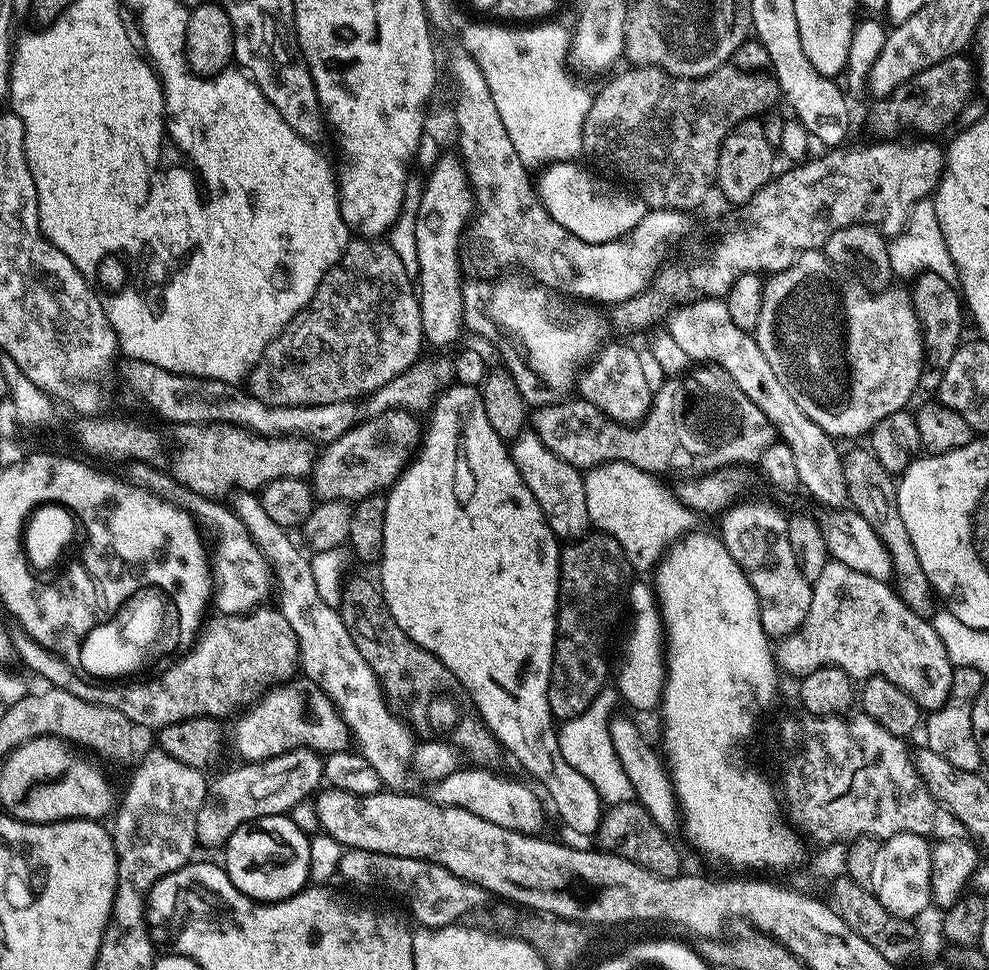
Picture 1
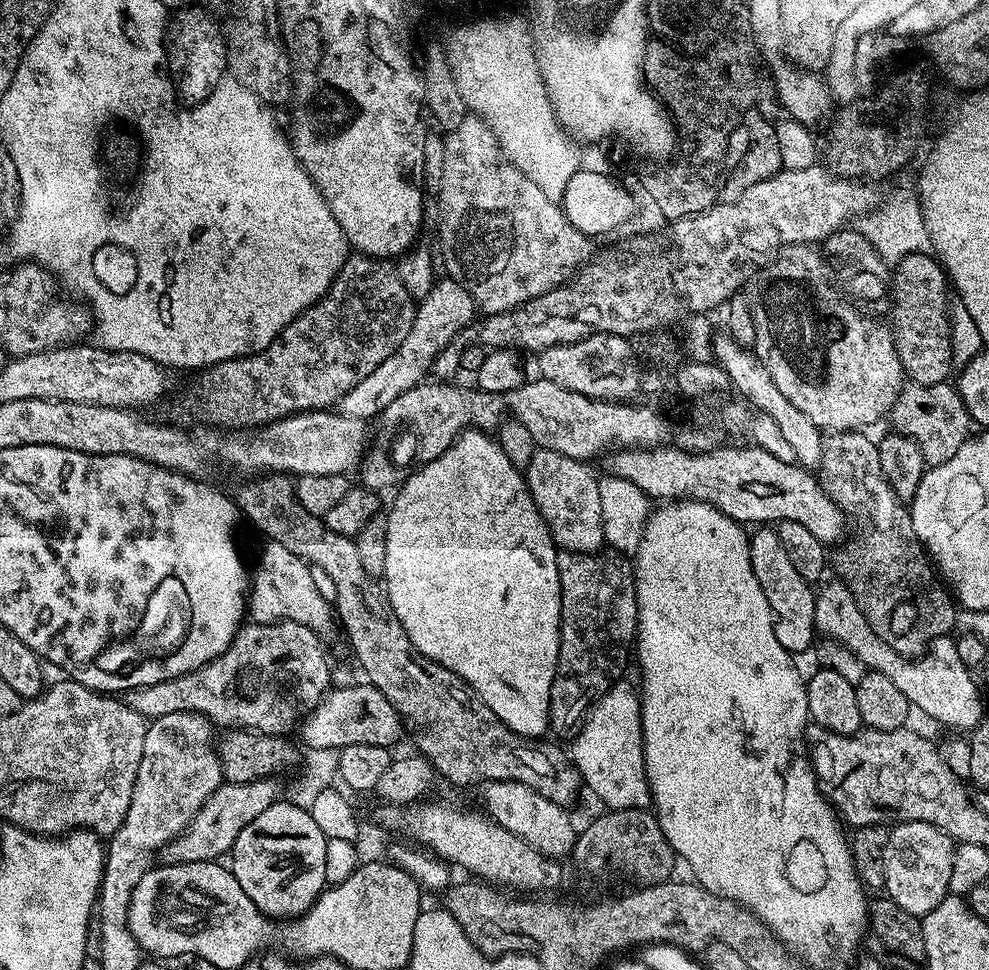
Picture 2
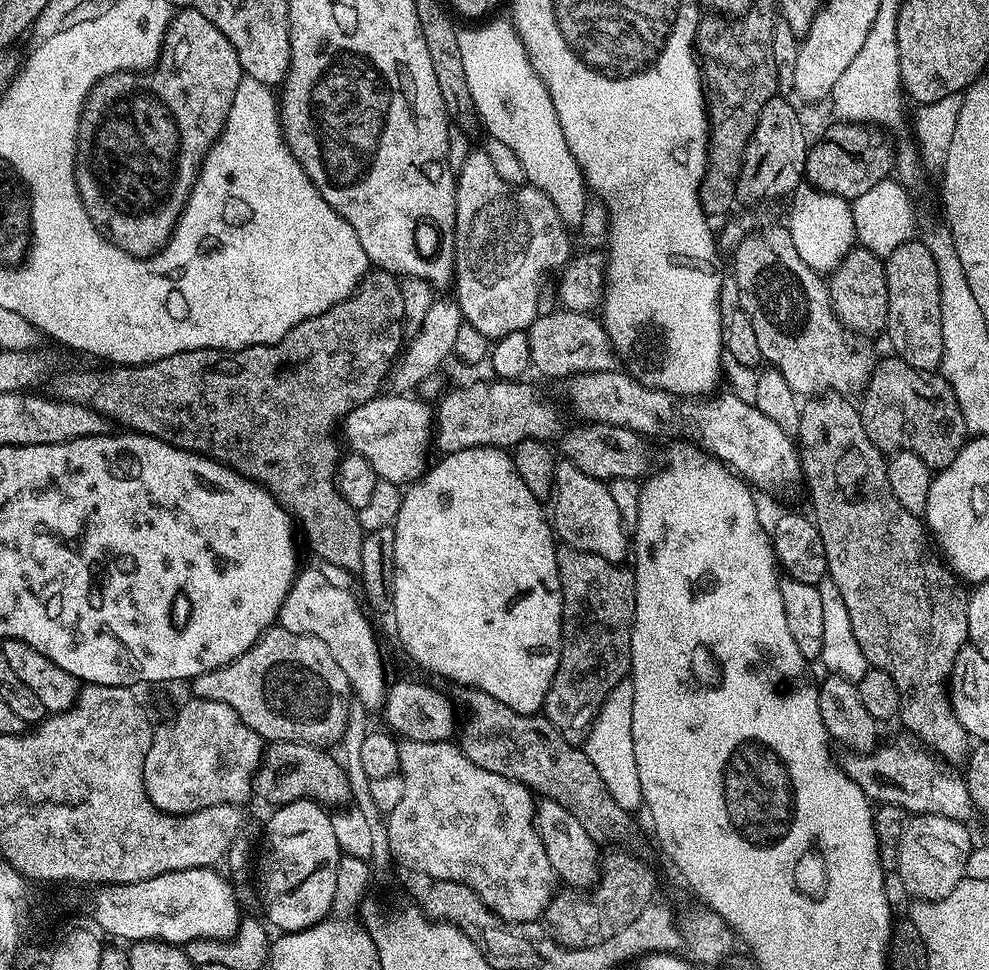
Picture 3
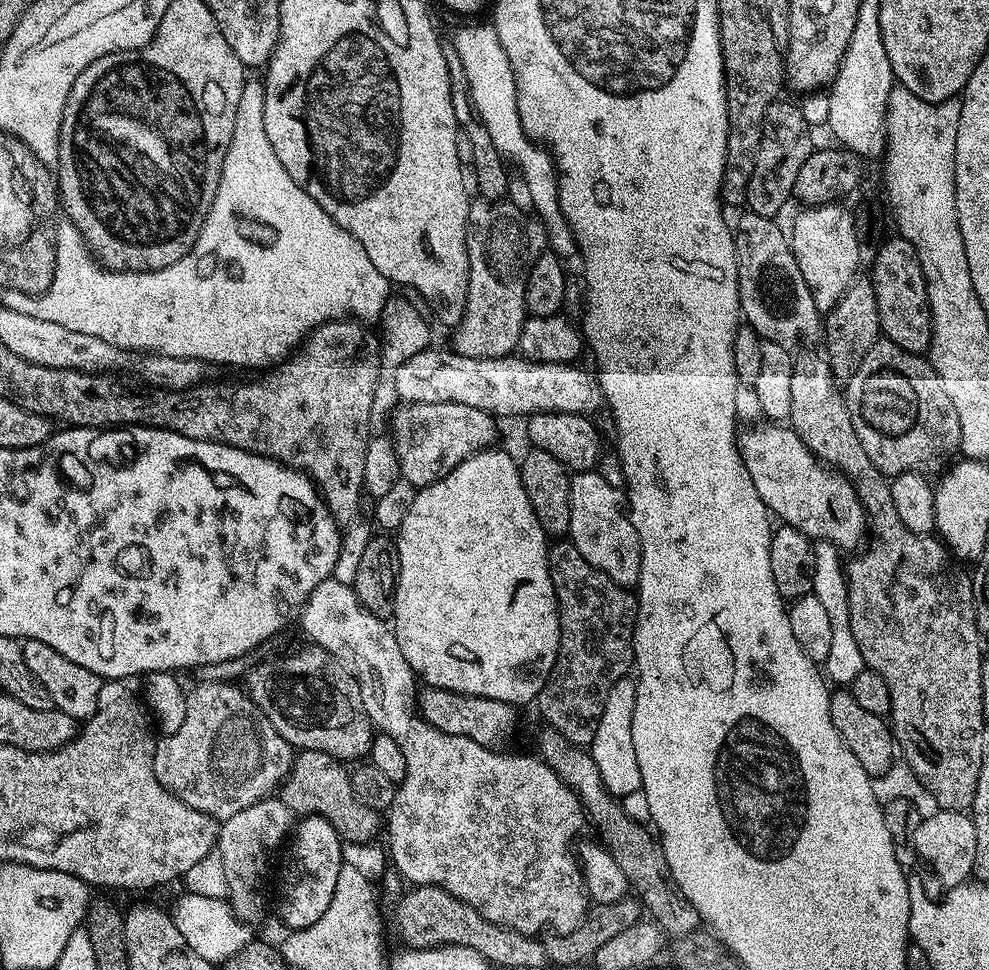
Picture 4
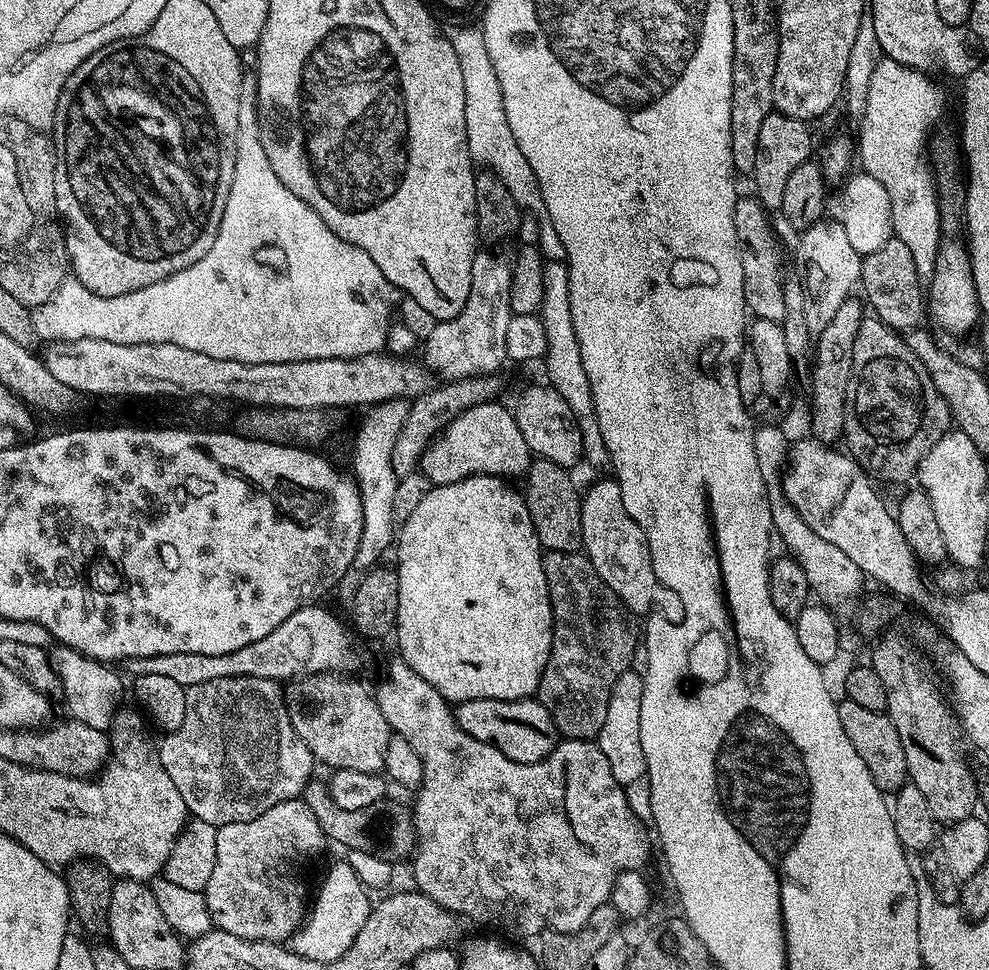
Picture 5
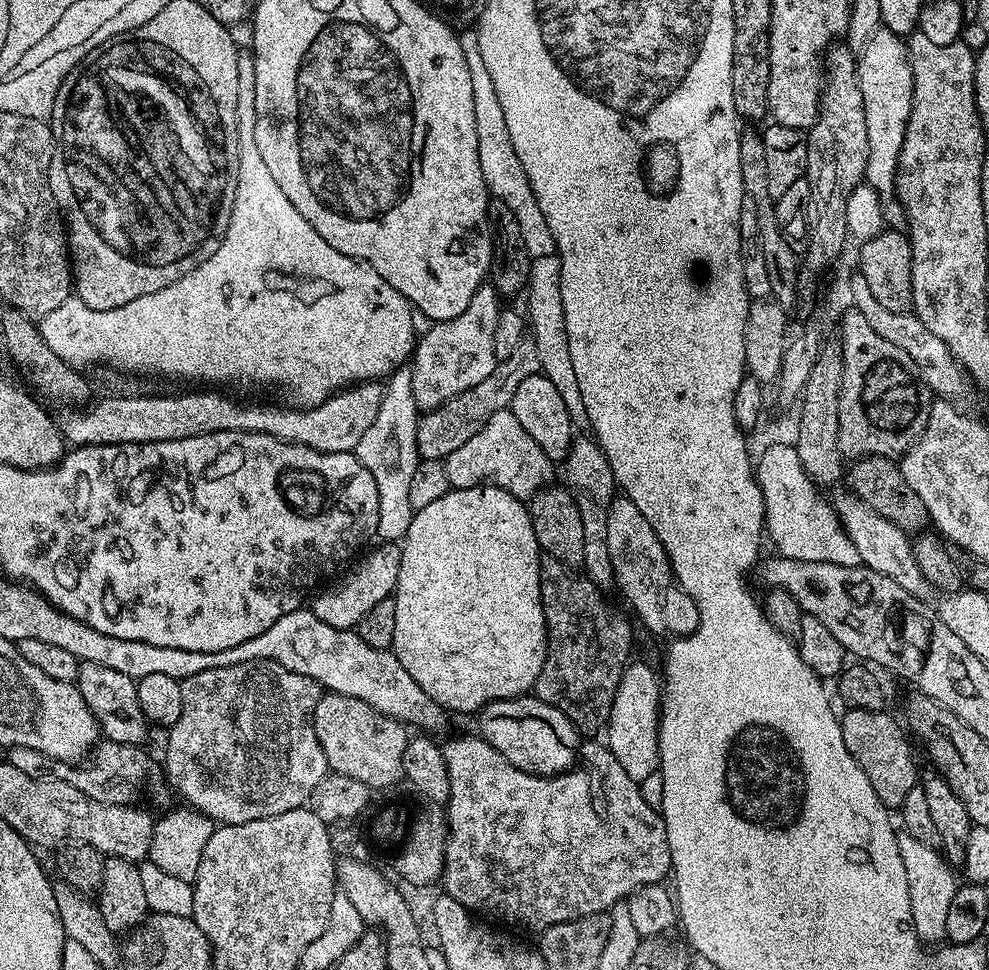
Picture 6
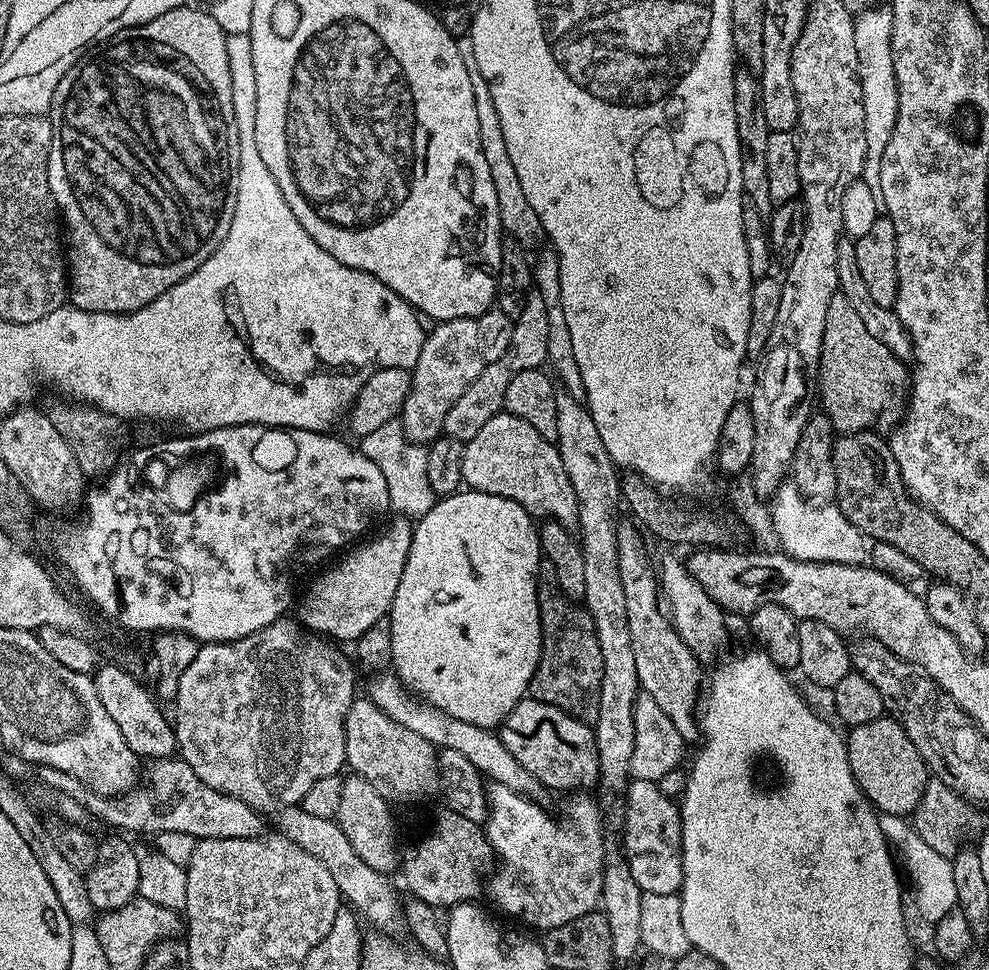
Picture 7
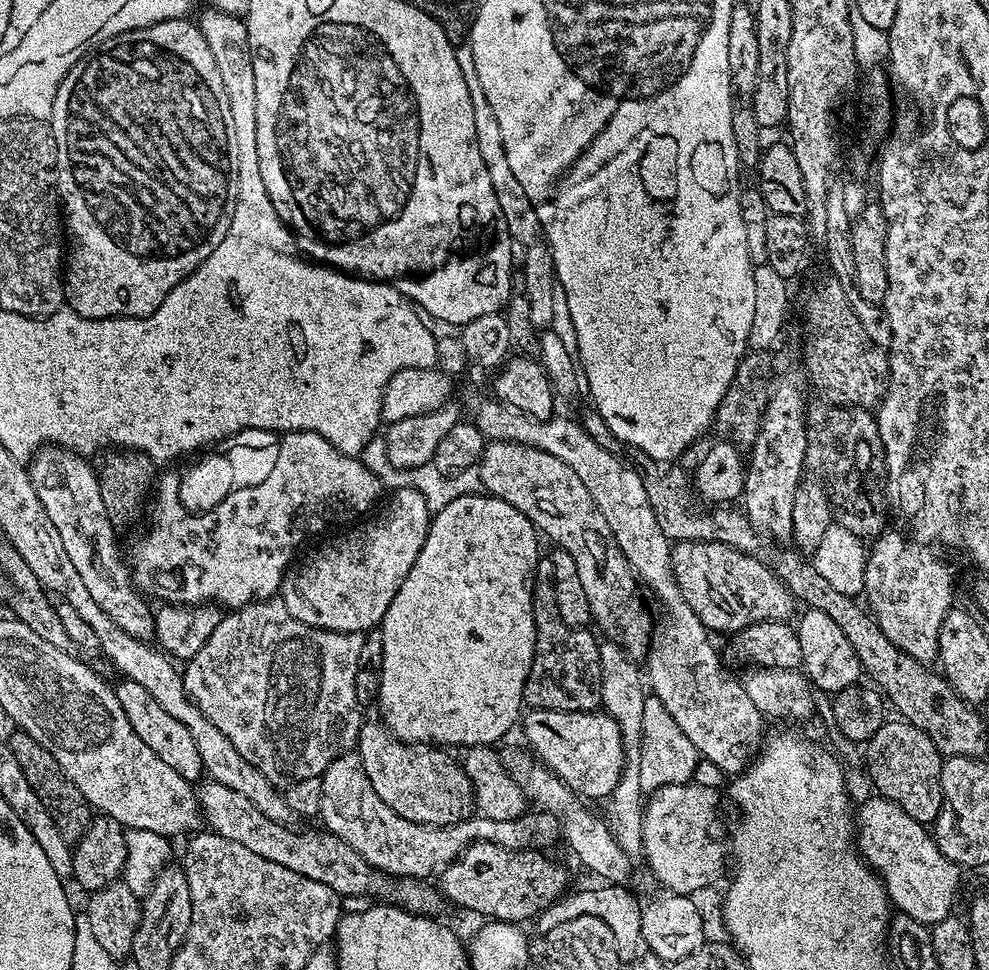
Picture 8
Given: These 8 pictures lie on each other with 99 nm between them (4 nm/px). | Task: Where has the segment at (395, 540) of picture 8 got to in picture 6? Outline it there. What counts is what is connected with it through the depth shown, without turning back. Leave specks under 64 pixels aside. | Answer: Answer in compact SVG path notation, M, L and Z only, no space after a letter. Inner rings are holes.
M384 542L380 544L381 548L376 548L360 565L357 566L356 572L348 572L341 580L336 580L329 586L325 592L317 591L310 603L310 610L326 626L335 628L355 629L358 622L362 622L362 617L382 602L382 598L393 595L398 582L398 570L400 569L400 548L395 543Z

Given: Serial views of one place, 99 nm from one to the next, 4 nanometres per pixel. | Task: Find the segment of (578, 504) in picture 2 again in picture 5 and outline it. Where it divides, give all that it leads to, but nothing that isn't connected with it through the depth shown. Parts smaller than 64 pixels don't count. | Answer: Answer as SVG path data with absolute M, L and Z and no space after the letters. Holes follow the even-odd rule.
M600 478L597 484L592 484L582 496L582 538L583 553L598 570L598 578L618 594L618 598L637 617L644 618L657 612L670 622L677 624L685 618L685 606L682 598L670 590L665 584L657 581L653 572L653 559L650 558L648 539L626 514L626 506L622 506L622 490L616 485L615 479Z

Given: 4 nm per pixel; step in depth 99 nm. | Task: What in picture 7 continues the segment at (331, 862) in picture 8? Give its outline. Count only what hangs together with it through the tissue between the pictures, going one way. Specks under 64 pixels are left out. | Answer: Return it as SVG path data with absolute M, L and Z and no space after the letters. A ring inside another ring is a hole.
M179 758L148 760L145 765L142 768L142 781L135 788L125 792L123 796L114 797L91 792L85 784L78 782L78 778L74 778L74 774L66 774L66 770L54 770L54 766L39 765L38 772L40 772L41 782L46 787L53 788L53 793L74 798L74 802L78 802L89 817L97 816L102 823L112 827L109 829L119 830L124 834L132 834L128 832L157 834L164 831L178 831L192 836L195 841L206 838L252 838L261 835L261 813L257 809L251 808L249 804L242 802L236 796L206 786L206 782L202 782L202 778L194 774L194 770L185 760Z

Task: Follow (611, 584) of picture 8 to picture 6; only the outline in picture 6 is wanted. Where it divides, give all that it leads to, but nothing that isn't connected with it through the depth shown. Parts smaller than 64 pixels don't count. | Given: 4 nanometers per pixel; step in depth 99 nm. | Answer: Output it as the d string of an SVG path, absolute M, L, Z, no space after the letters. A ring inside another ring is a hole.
M507 408L498 410L489 420L485 421L472 438L467 439L458 450L454 450L445 457L442 463L446 470L446 478L452 488L479 488L485 484L506 490L510 495L522 501L527 501L535 492L553 483L554 462L549 456L542 454L542 448L538 446L538 442L534 442L534 438L530 438L530 434L522 430L518 418L514 418L512 411Z

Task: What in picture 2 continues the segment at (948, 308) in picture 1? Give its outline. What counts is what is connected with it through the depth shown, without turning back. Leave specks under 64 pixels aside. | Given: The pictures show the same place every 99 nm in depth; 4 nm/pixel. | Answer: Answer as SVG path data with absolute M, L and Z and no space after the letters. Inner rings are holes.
M927 251L915 252L900 260L894 268L894 279L890 285L891 299L896 299L892 308L891 327L896 337L898 358L904 367L904 375L911 383L934 386L945 383L952 372L952 316L948 313L948 292L950 281L943 264Z

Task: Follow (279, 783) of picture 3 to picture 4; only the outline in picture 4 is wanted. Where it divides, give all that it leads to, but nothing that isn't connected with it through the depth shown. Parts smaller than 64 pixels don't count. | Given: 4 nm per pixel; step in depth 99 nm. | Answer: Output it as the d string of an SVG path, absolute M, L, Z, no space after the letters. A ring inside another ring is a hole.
M300 750L295 753L292 769L278 789L278 798L293 814L301 817L321 816L344 842L371 844L379 832L381 835L381 813L366 806L366 802L358 802L349 769L322 750Z

